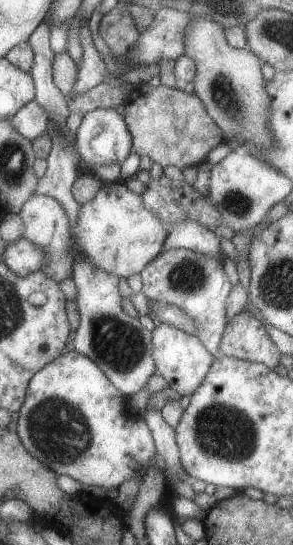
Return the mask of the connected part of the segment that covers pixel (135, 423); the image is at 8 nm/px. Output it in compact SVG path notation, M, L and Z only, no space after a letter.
M68 347L57 359L53 359L53 361L47 363L45 367L41 367L41 369L29 379L25 400L18 410L19 418L17 419L16 435L19 437L22 447L34 459L37 459L39 463L45 465L47 469L51 469L56 475L63 474L73 478L75 481L79 482L83 488L91 485L91 487L101 487L103 489L118 489L124 481L136 476L141 476L141 479L138 481L138 483L141 483L141 481L143 481L143 475L145 475L145 470L149 466L149 459L151 459L156 452L153 438L151 437L151 433L144 419L141 419L141 417L138 418L135 413L133 414L131 412L129 409L129 400L130 394L123 392L119 393L119 391L111 385L109 379L103 375L103 371L101 371L91 359L88 359L85 355Z

